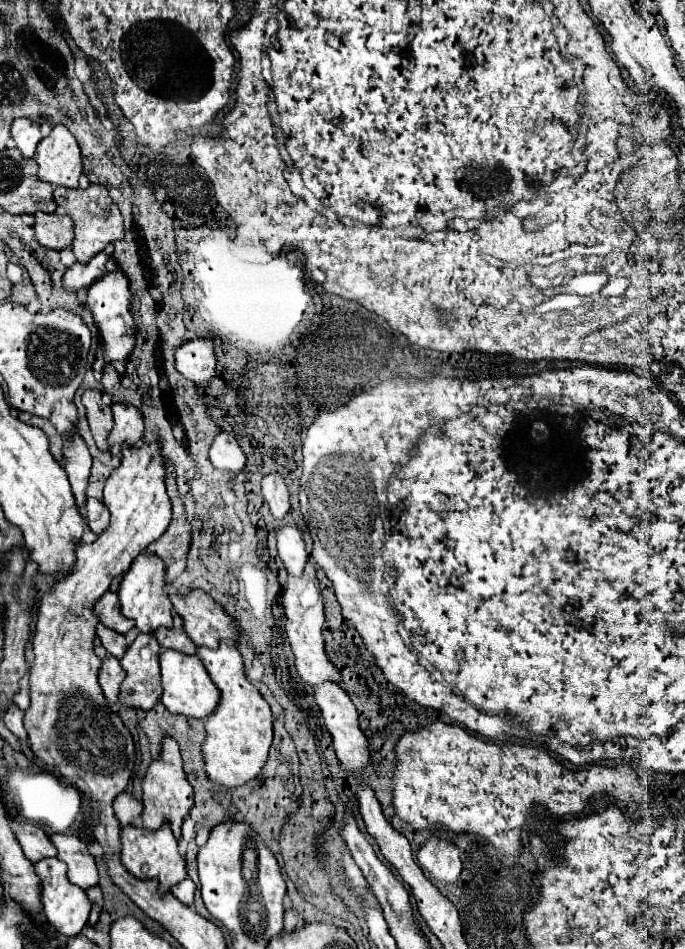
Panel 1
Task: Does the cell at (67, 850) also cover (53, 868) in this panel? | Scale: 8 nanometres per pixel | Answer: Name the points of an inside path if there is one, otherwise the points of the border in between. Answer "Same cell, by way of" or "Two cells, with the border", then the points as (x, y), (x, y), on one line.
Two cells, with the border (57, 858), (68, 866), (67, 876), (70, 883), (85, 890)

